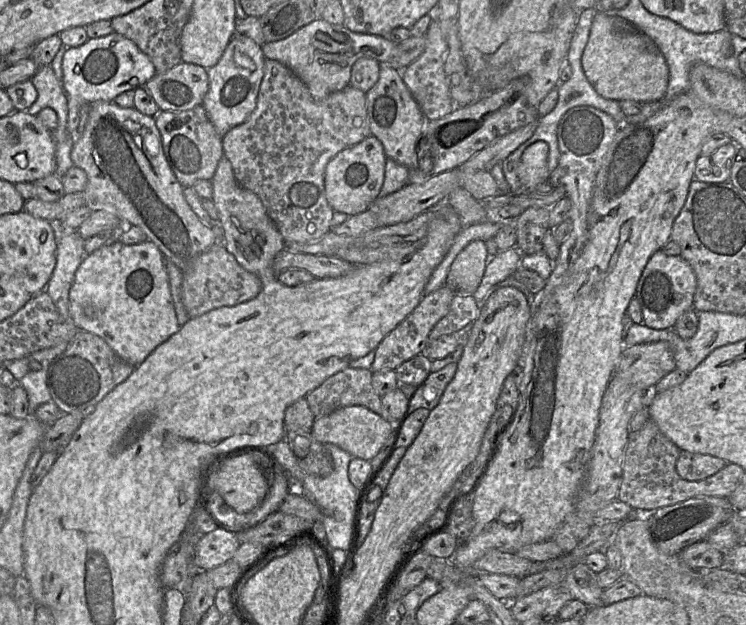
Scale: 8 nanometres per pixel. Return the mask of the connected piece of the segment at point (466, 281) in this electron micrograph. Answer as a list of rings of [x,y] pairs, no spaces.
[[[484,241],[470,242],[450,266],[445,286],[456,295],[473,295],[490,258]]]

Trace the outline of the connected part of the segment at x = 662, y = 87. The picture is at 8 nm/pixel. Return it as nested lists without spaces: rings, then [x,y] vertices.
[[[595,15],[582,67],[596,92],[608,100],[648,103],[663,99],[667,91],[669,67],[664,56],[650,37],[622,17]]]

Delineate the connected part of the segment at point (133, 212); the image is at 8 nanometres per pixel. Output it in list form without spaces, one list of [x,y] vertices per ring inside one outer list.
[[[114,101],[94,102],[89,106],[88,116],[84,125],[83,132],[75,139],[70,157],[73,162],[73,166],[81,168],[87,175],[87,185],[85,190],[83,191],[84,206],[88,207],[91,211],[109,211],[118,216],[126,226],[137,226],[141,228],[145,233],[147,239],[153,242],[159,248],[159,250],[164,255],[165,260],[168,259],[173,262],[180,271],[183,272],[195,257],[207,251],[216,243],[216,238],[212,231],[212,228],[205,225],[198,218],[198,216],[192,211],[184,198],[183,191],[185,188],[179,183],[170,165],[167,162],[163,151],[161,135],[156,126],[154,117],[142,114],[134,107],[119,107]]]

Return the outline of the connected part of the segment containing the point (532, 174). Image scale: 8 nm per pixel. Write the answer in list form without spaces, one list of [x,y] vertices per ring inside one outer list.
[[[544,141],[530,145],[522,154],[517,175],[522,185],[522,191],[533,192],[540,185],[548,182],[549,146]]]

